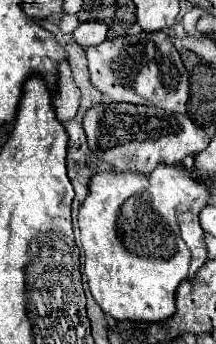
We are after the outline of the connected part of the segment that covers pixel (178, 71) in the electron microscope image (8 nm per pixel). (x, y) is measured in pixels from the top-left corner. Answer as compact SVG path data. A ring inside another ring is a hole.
M165 32L127 34L107 38L97 46L85 48L91 72L91 84L113 102L131 102L143 106L157 106L169 112L185 114L189 98L189 74Z

